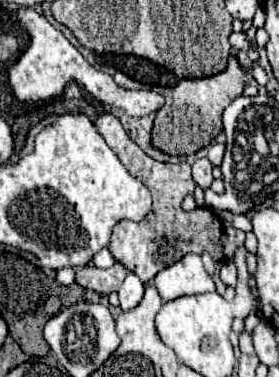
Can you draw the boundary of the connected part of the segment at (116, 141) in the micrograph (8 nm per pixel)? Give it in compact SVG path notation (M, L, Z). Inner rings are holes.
M102 114L96 122L98 132L104 136L106 144L116 152L120 162L126 166L126 170L138 178L152 194L152 210L142 222L132 222L132 220L120 220L110 238L110 252L112 256L124 264L130 272L134 272L144 284L148 284L160 270L166 266L178 262L182 256L194 252L202 254L208 252L216 262L224 260L224 248L220 244L222 236L222 222L220 218L210 210L210 208L196 208L194 212L184 212L182 210L182 200L186 194L192 194L196 188L192 174L190 174L190 164L188 162L158 162L144 154L124 132L120 120L112 114Z

